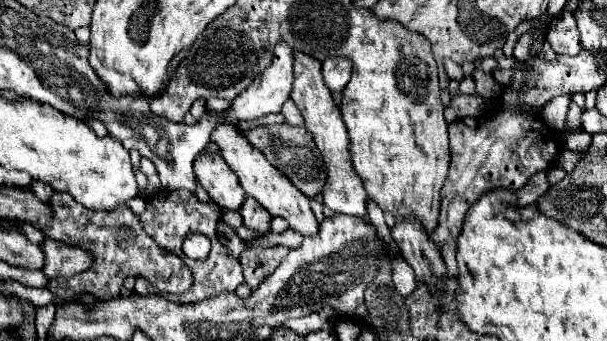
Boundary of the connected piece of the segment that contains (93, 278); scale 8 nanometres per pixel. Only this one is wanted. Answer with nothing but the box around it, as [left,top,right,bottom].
[45,192,193,300]

